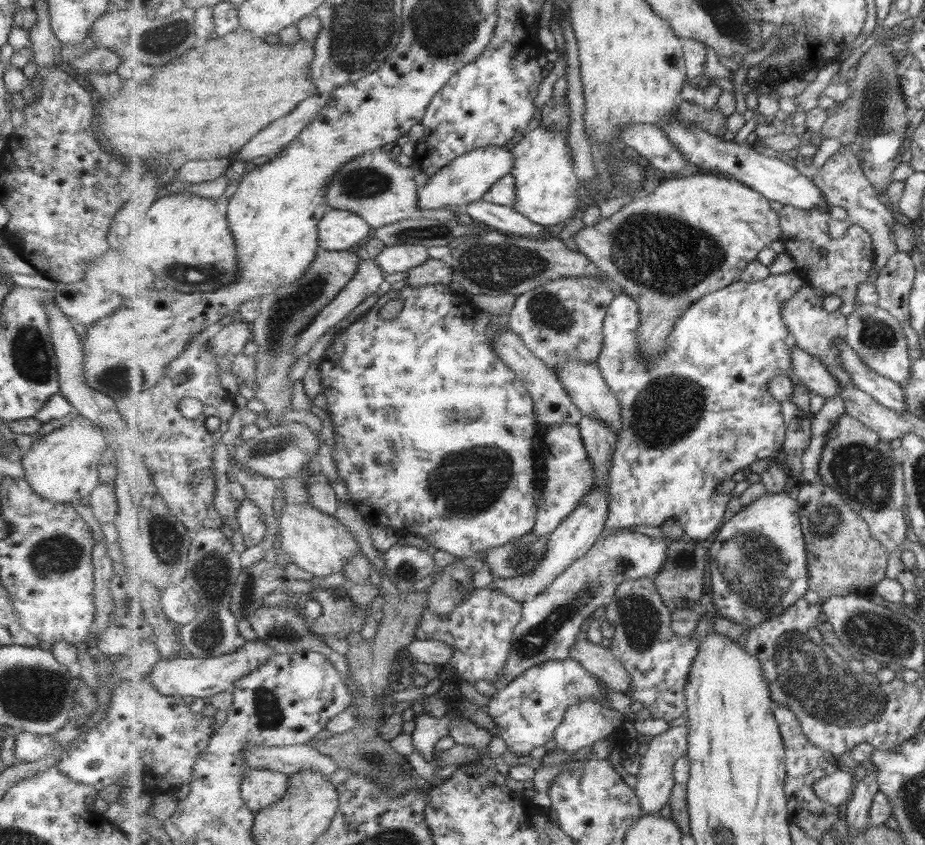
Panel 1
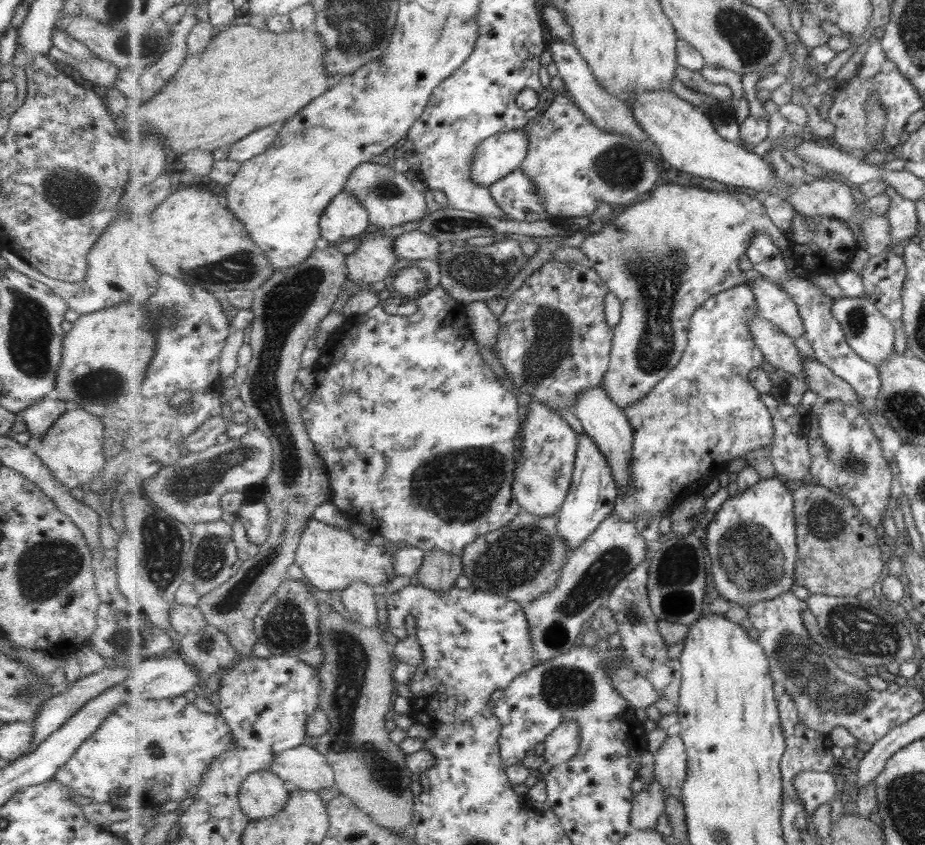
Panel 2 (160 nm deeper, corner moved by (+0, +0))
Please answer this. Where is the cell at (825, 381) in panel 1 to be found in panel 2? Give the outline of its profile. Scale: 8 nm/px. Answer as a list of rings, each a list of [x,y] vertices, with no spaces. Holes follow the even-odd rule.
[[[757,315],[750,320],[750,331],[766,360],[776,369],[795,374],[805,380],[805,360],[793,338],[774,322]]]

